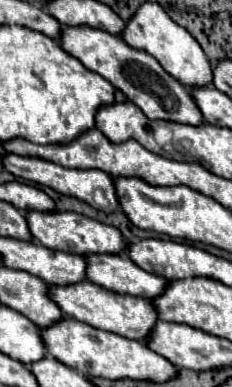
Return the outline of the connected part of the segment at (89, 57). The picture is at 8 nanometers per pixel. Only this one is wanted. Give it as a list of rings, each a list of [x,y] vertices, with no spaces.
[[[66,26],[62,28],[60,46],[78,58],[86,68],[104,76],[114,88],[122,90],[130,102],[134,102],[150,120],[166,120],[178,124],[204,124],[202,112],[196,106],[192,92],[174,80],[154,56],[128,46],[120,36],[96,30],[90,26]]]

